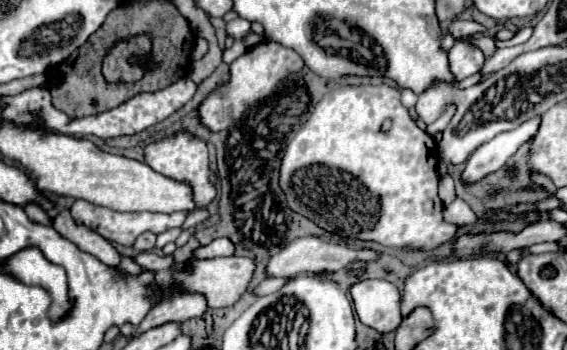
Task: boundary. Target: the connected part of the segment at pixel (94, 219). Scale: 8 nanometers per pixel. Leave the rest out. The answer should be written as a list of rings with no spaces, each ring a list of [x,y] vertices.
[[[81,199],[71,205],[71,215],[73,215],[77,225],[85,225],[85,227],[97,231],[99,235],[103,235],[107,241],[113,241],[113,243],[119,243],[119,245],[127,245],[127,247],[131,247],[133,241],[145,231],[151,231],[151,233],[157,235],[157,233],[169,231],[173,227],[181,227],[189,213],[191,211],[175,211],[175,213],[169,213],[169,215],[165,215],[165,213],[119,213],[119,211],[113,211],[113,209],[107,209],[107,207],[99,207],[99,205],[81,201]]]

